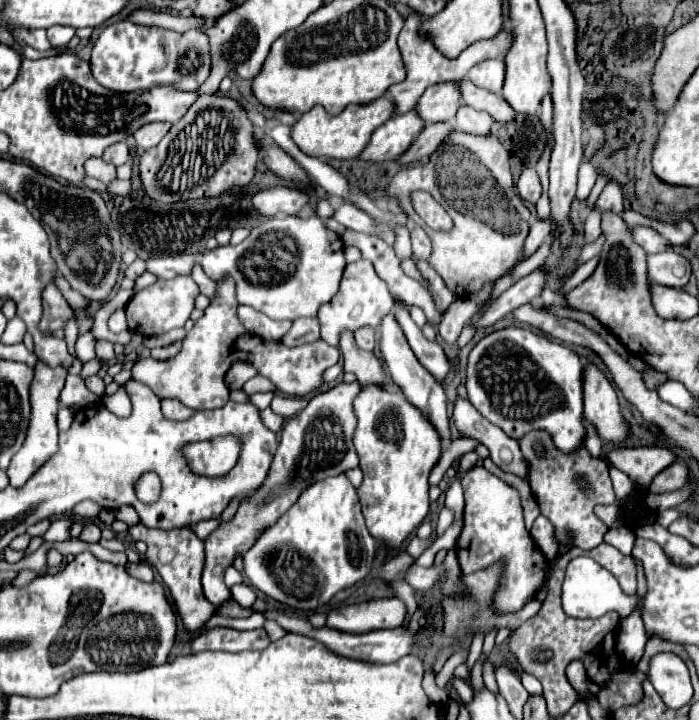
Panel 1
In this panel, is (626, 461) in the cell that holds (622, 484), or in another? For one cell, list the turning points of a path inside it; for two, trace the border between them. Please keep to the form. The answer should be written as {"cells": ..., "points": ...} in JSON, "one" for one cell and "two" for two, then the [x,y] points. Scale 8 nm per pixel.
{"cells":"two","points":[[611,465],[614,465],[617,469],[620,469],[621,471],[623,471],[623,473],[626,473],[631,478],[631,481],[636,485],[636,488]]}

